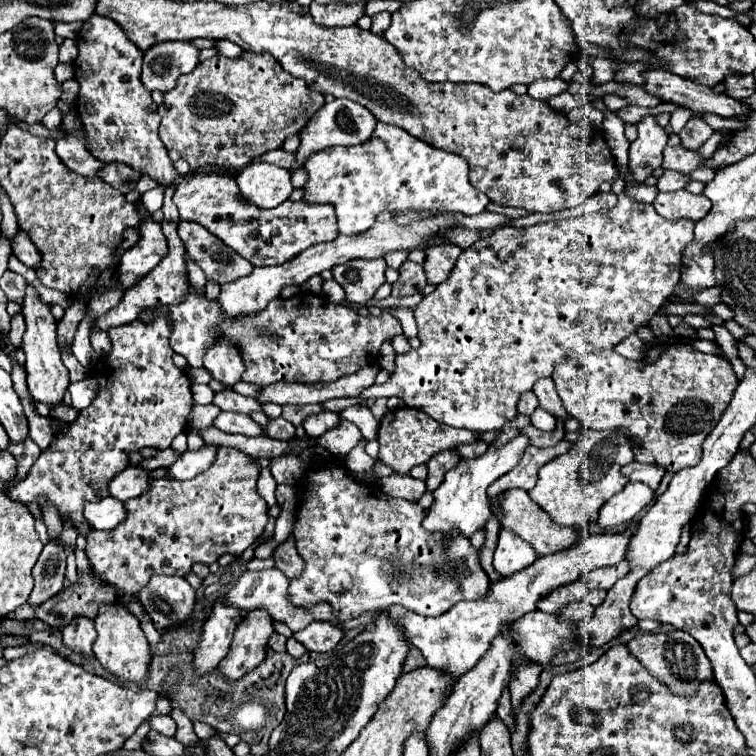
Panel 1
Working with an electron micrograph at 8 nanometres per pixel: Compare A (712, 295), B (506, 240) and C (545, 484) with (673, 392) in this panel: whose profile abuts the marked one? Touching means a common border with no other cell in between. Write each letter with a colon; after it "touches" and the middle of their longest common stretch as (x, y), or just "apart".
A: apart
B: touches (578, 357)
C: touches (622, 432)

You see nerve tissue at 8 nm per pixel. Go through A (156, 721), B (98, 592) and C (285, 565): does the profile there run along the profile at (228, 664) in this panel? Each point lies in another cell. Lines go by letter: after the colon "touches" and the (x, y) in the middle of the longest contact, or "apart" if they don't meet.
A: apart
B: apart
C: apart

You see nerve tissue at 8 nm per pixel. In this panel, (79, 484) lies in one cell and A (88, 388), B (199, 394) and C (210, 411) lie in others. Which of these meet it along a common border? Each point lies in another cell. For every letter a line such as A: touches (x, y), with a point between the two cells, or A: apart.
A: touches (96, 393)
B: touches (191, 394)
C: touches (188, 417)

